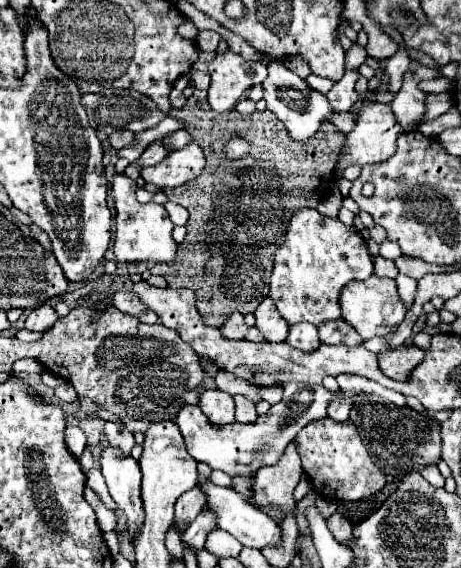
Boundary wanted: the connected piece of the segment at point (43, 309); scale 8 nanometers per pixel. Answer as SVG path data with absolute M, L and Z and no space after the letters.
M41 304L35 310L31 310L31 314L25 320L25 328L27 330L35 330L35 332L45 332L49 330L55 322L57 322L57 312L51 308L51 304Z

